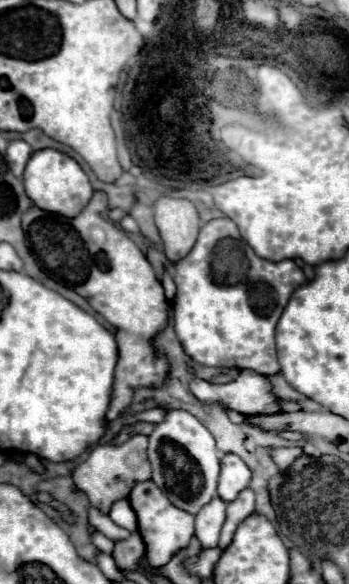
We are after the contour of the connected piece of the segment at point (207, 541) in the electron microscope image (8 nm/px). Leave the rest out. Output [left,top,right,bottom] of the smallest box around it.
[196,497,226,549]

